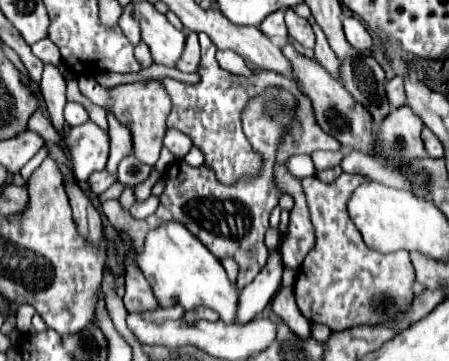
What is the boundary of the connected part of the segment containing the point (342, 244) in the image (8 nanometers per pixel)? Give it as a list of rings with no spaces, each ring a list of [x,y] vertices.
[[[345,172],[331,184],[325,184],[321,180],[317,180],[315,176],[301,180],[303,192],[307,198],[307,208],[311,214],[311,224],[315,228],[315,246],[309,250],[309,254],[305,256],[305,264],[301,264],[301,268],[297,272],[295,300],[297,300],[301,314],[309,322],[325,324],[331,330],[347,330],[357,324],[379,324],[381,320],[389,320],[389,316],[393,316],[393,312],[397,312],[397,308],[407,308],[409,300],[413,300],[411,284],[415,282],[415,276],[413,276],[413,266],[411,266],[409,254],[407,252],[381,254],[381,252],[371,250],[369,246],[365,246],[361,232],[353,226],[353,222],[347,214],[345,204],[349,200],[353,188],[357,188],[357,184],[361,184],[361,180],[365,180],[365,178],[359,174],[345,174]]]

